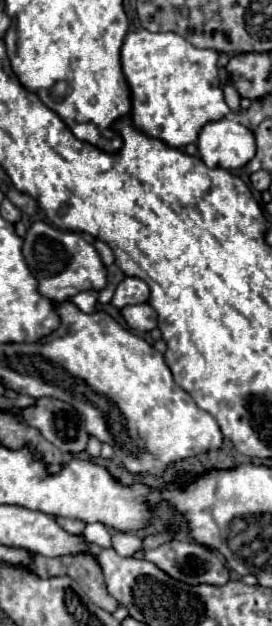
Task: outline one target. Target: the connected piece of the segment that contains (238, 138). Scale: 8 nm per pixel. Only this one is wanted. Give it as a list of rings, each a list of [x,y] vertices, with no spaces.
[[[222,118],[202,128],[198,136],[198,152],[208,168],[238,170],[256,156],[256,142],[250,128]]]

